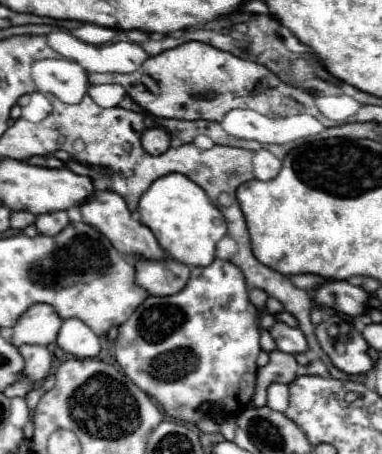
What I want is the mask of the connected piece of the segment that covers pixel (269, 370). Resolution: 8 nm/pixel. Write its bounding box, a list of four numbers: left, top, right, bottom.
[249,350,299,406]

